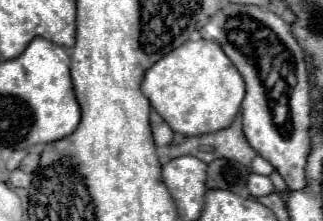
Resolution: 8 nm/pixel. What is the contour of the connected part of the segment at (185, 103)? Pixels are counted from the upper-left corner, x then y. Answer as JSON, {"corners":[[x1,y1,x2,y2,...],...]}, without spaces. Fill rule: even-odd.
{"corners":[[189,40,189,42,181,44,179,48,171,50,169,54,165,54,161,60,157,60,147,70,141,88,143,88,143,94,147,96,147,100,151,102,151,106,163,116,163,120,167,120,171,130,179,132,183,136,201,136,201,134,217,132,217,130,231,126,233,118,237,116,237,112,241,108,243,96,245,96,245,82,243,82,239,70,231,64,231,60,223,52,223,48,219,48,219,44,209,42,209,40,197,40,197,42]]}

